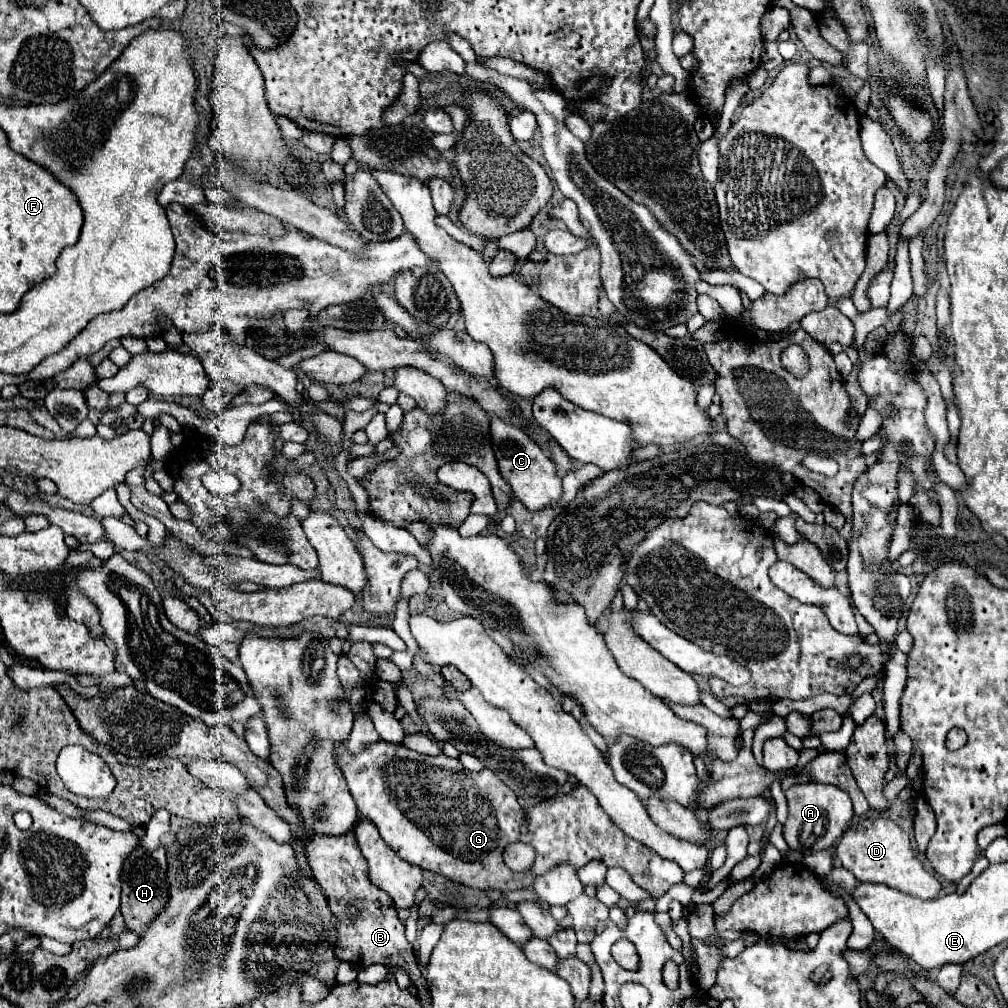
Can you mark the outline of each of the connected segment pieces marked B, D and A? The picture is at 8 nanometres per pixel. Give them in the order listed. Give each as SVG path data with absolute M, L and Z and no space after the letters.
M351 830L343 836L311 836L311 840L305 842L305 850L313 876L323 888L327 900L331 902L331 912L337 918L335 956L359 970L371 964L401 966L409 972L411 982L417 986L418 998L421 1001L430 1000L427 980L415 962L413 948L405 938L405 926L397 916L397 908L387 892L371 884L367 876L367 862L359 850L355 832Z
M875 818L859 822L857 826L849 828L843 838L837 842L837 860L855 874L859 882L873 882L873 884L887 884L921 900L937 898L941 892L941 880L927 872L921 860L915 856L911 848L909 836L889 818Z
M809 782L809 784L795 784L787 792L787 804L789 804L789 818L783 824L783 836L791 850L797 850L801 854L811 854L817 850L831 848L841 834L845 832L847 824L853 818L853 806L847 792L843 792L837 786Z

